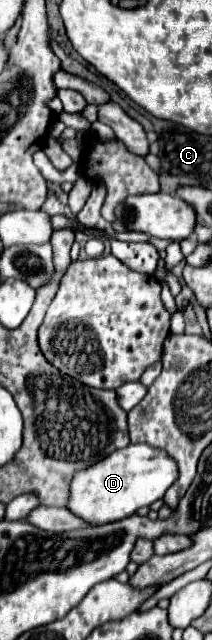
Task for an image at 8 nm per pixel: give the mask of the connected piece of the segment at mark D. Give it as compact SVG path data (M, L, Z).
M128 444L126 448L116 450L104 460L74 474L66 508L90 526L116 522L128 518L138 508L150 506L154 500L162 498L164 492L172 486L176 472L178 468L166 452L160 452L146 444Z

